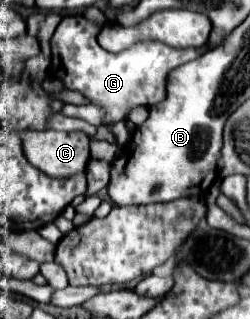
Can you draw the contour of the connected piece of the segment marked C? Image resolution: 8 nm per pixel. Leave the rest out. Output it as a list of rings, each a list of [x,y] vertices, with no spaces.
[[[23,131],[25,157],[49,177],[71,177],[89,163],[89,137],[85,133]]]

